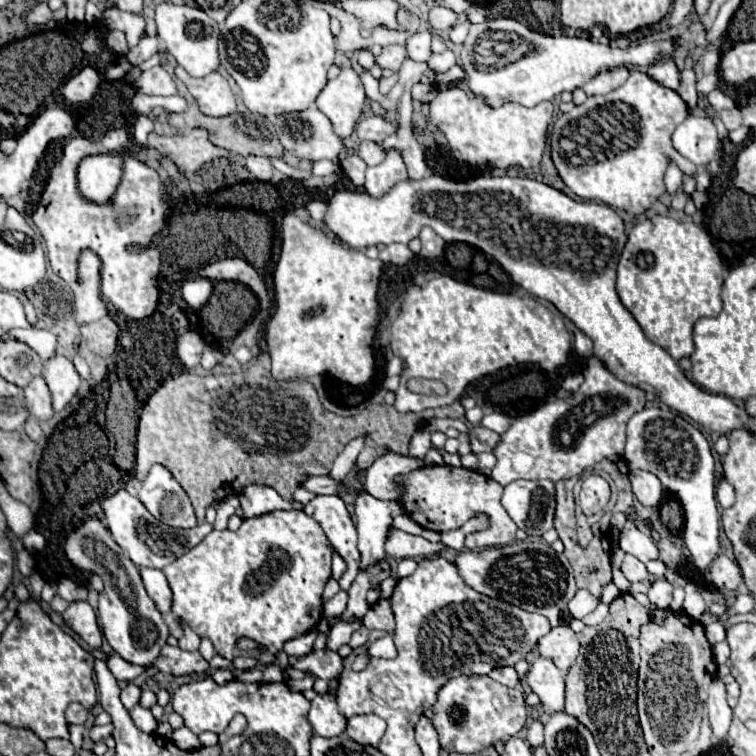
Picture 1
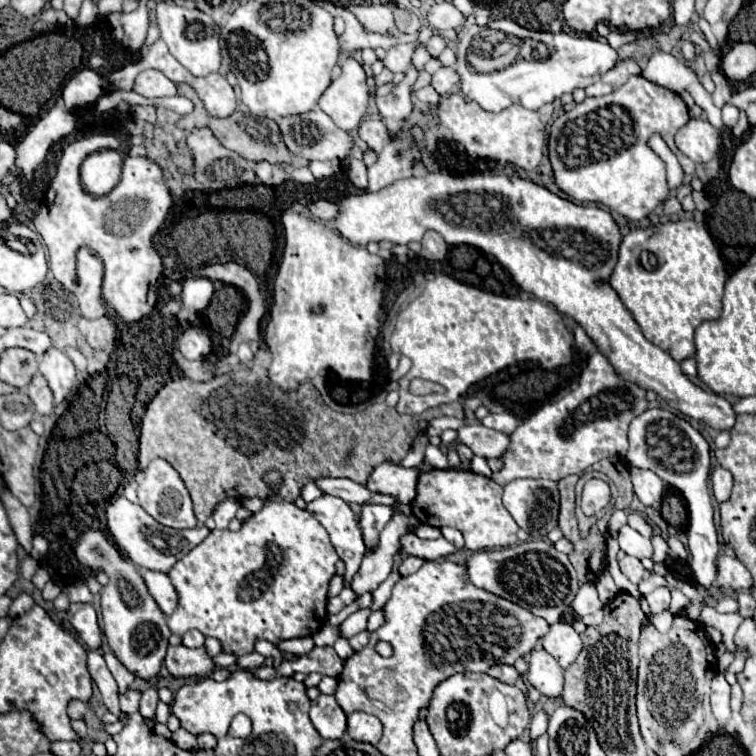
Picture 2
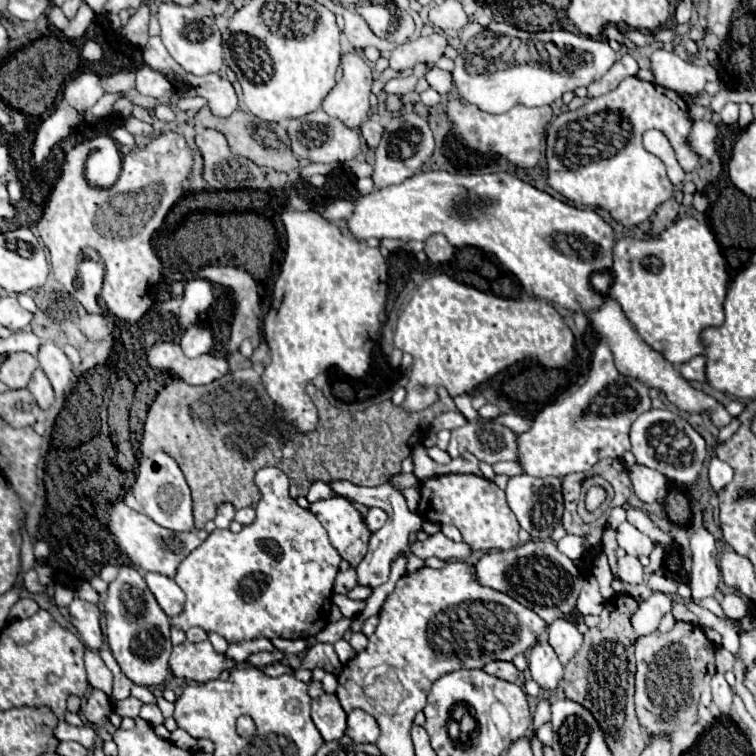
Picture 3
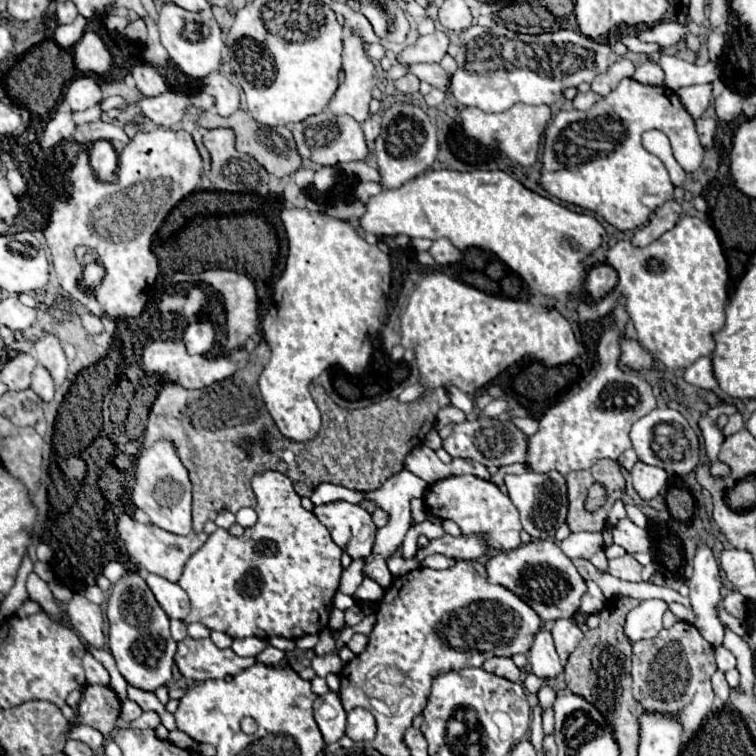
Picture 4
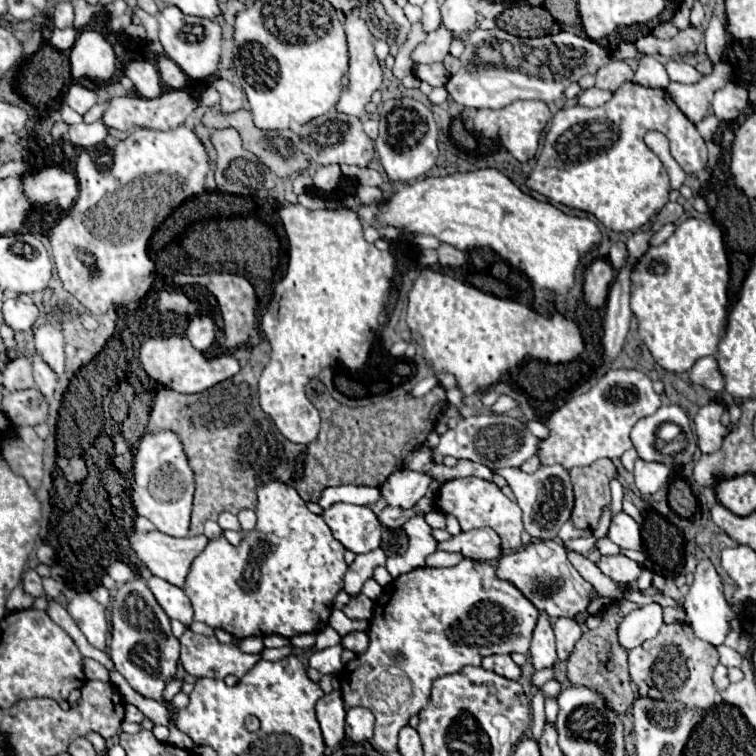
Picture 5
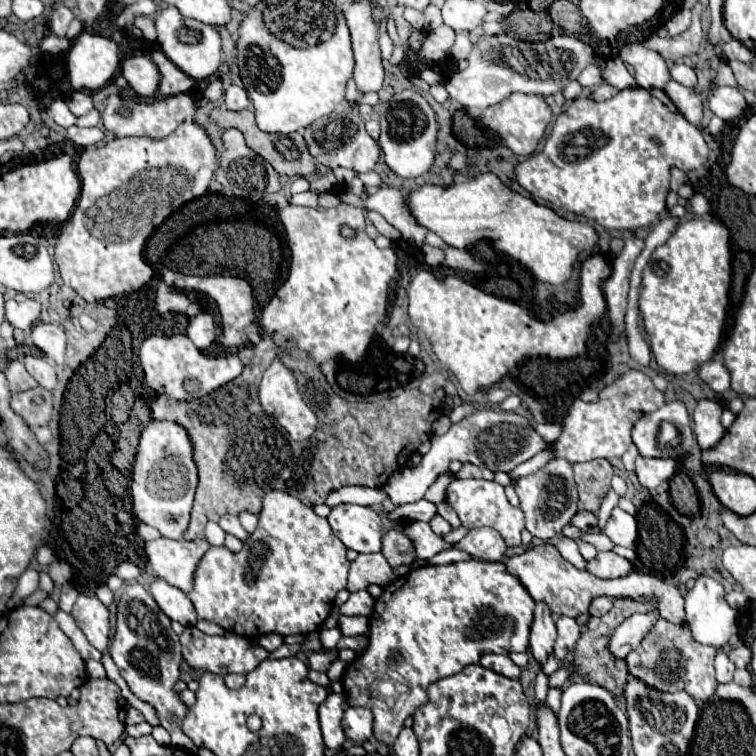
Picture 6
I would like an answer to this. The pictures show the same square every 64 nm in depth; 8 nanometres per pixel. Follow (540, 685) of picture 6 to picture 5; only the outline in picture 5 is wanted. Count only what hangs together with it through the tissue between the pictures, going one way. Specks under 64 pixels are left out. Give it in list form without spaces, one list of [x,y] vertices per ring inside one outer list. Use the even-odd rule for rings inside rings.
[[[538,690],[532,698],[532,716],[534,716],[534,722],[532,722],[532,734],[534,734],[534,740],[540,738],[542,734],[542,728],[544,728],[544,694],[542,690]]]

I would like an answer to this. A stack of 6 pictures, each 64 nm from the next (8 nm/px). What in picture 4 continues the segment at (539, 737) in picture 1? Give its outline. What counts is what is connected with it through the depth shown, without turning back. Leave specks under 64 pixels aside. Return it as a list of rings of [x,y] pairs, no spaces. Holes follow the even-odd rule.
[[[544,684],[544,686],[538,690],[538,702],[540,702],[540,706],[542,706],[542,708],[550,708],[550,706],[554,704],[554,696],[556,696],[554,688],[548,686],[548,684]]]

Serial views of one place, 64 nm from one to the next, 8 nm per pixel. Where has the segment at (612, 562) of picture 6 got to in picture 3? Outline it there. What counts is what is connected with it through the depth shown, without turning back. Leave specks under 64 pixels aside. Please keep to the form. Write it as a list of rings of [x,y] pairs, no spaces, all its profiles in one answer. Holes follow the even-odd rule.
[[[634,556],[618,558],[616,576],[618,576],[620,580],[624,580],[624,582],[630,582],[630,584],[640,584],[640,582],[644,582],[642,564],[640,564],[638,558],[634,558]]]

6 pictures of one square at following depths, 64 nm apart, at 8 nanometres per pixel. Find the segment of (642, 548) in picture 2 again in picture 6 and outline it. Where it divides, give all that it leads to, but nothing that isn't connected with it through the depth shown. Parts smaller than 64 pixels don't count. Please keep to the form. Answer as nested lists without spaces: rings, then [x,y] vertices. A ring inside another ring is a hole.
[[[616,506],[612,510],[606,526],[604,526],[604,534],[614,544],[620,544],[620,546],[626,546],[626,548],[634,548],[636,534],[638,534],[638,530],[636,530],[636,518]]]

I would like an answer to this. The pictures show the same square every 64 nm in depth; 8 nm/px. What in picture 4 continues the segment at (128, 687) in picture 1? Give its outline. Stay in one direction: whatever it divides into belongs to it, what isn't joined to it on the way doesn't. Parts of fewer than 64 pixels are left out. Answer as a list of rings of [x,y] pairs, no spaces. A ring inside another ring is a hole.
[[[124,700],[124,702],[122,702],[122,714],[120,714],[120,718],[124,718],[126,722],[132,722],[132,720],[136,720],[138,716],[142,716],[140,706],[138,706],[136,702],[132,702],[132,700]]]

